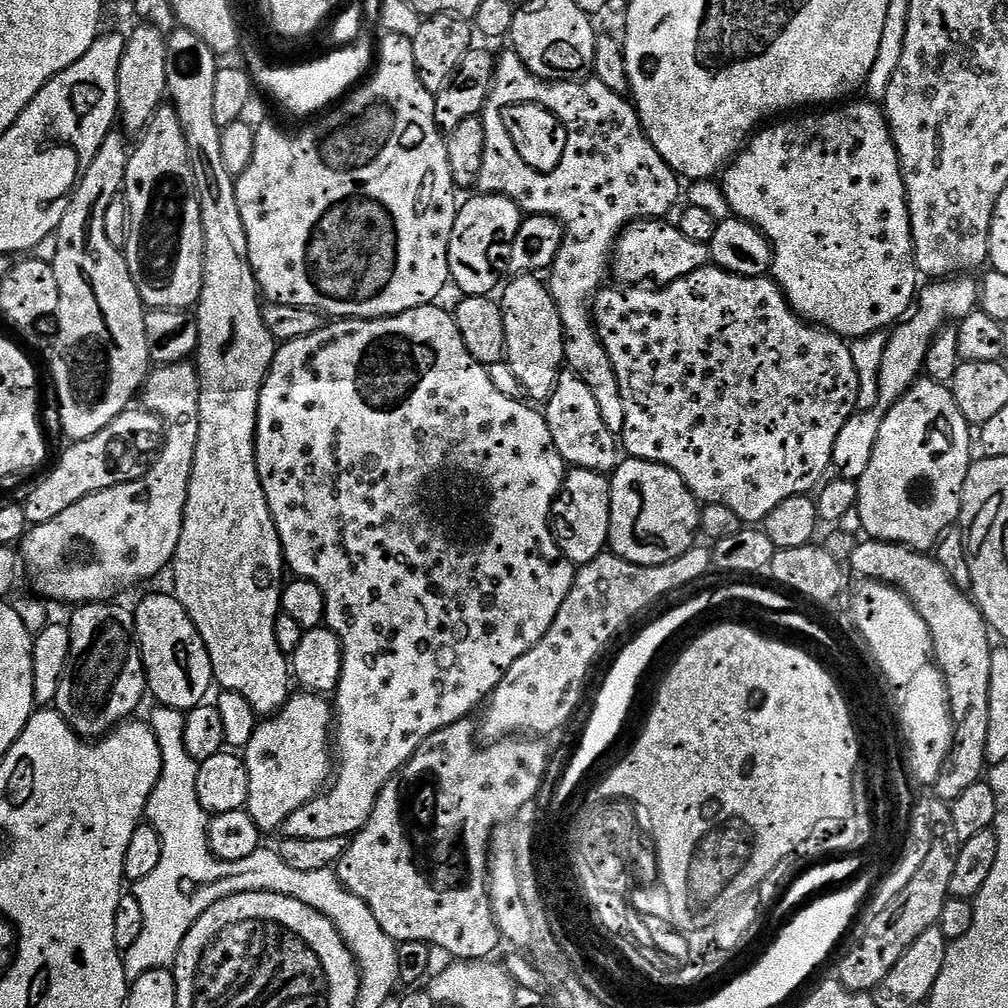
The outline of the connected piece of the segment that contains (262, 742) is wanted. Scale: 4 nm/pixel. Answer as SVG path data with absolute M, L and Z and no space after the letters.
M307 690L297 693L289 695L277 715L257 723L254 738L242 752L250 778L246 811L264 834L279 833L296 810L321 795L334 772L333 705L323 695Z

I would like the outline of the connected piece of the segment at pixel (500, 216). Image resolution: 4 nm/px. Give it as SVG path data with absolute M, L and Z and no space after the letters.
M478 194L464 203L457 211L452 239L448 247L449 277L464 296L487 296L496 286L498 274L494 266L494 250L497 247L509 249L517 237L524 219L522 208L502 194Z

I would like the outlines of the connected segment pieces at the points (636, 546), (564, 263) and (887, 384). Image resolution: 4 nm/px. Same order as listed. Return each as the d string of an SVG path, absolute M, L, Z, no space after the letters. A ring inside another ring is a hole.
M624 458L621 459L615 472L611 473L610 483L612 486L612 518L608 543L615 555L635 564L659 568L660 565L682 558L687 552L692 551L697 543L696 532L698 536L701 531L700 514L702 508L696 495L688 489L684 479L674 470L649 460Z
M589 78L583 82L556 82L551 87L551 101L547 107L551 108L568 131L568 145L564 155L566 171L560 174L560 188L564 188L568 196L560 200L560 204L564 204L564 216L560 219L566 233L564 244L560 247L560 253L556 255L556 261L552 263L552 277L547 277L546 283L562 318L565 335L564 359L567 367L575 372L578 378L582 378L586 386L590 386L594 399L598 402L598 410L602 410L606 426L610 426L612 432L620 434L624 431L626 418L620 379L616 376L610 356L596 332L590 309L596 294L605 287L604 279L609 279L613 252L616 241L620 239L620 233L637 222L667 217L667 212L680 200L682 180L650 142L643 126L640 125L640 114L636 111L636 105L628 96L619 96L597 78ZM568 180L580 180L580 184L572 188ZM596 180L600 180L600 192L592 192L592 188L596 188Z
M940 278L929 284L932 285L929 288L927 285L919 293L918 307L915 311L891 333L893 336L887 339L885 357L880 370L881 405L897 404L898 401L903 400L908 389L921 379L925 371L929 345L932 344L937 333L949 323L947 320L960 322L977 311L982 288L977 281L975 284L972 278Z

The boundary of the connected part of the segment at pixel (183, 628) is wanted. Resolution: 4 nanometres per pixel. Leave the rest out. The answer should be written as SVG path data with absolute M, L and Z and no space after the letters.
M175 595L148 596L137 608L136 637L144 659L144 674L148 677L148 692L157 705L173 708L185 714L200 707L209 699L208 691L214 688L210 654L182 602Z

